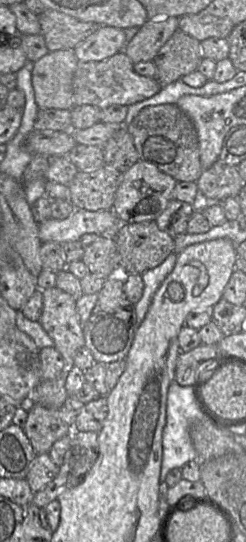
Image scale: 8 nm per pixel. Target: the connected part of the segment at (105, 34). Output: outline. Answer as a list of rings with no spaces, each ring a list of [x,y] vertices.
[[[101,25],[99,29],[74,47],[79,61],[101,61],[123,51],[126,36],[123,29]]]

